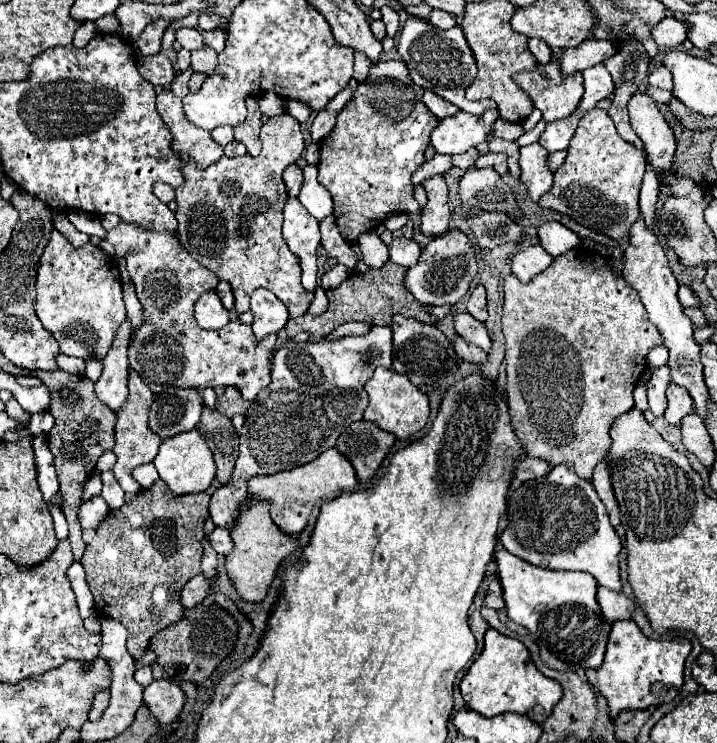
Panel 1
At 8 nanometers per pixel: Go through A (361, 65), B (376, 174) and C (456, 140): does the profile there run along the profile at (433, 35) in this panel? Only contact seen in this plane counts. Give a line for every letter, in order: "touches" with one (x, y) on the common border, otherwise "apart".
A: apart
B: touches (411, 77)
C: touches (476, 114)

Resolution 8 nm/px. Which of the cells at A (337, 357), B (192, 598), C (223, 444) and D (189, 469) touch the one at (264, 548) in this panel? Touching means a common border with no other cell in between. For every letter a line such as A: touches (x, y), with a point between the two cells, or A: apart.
A: touches (237, 517)
B: apart
C: apart
D: apart

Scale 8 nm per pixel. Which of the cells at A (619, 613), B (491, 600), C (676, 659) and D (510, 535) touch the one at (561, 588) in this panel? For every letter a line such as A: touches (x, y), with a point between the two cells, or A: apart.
A: touches (599, 607)
B: touches (502, 593)
C: touches (604, 652)
D: touches (550, 568)

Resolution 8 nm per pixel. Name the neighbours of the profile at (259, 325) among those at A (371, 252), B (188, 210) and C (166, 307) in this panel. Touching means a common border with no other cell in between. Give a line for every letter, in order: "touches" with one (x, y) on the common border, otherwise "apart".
A: apart
B: touches (274, 293)
C: touches (260, 337)

